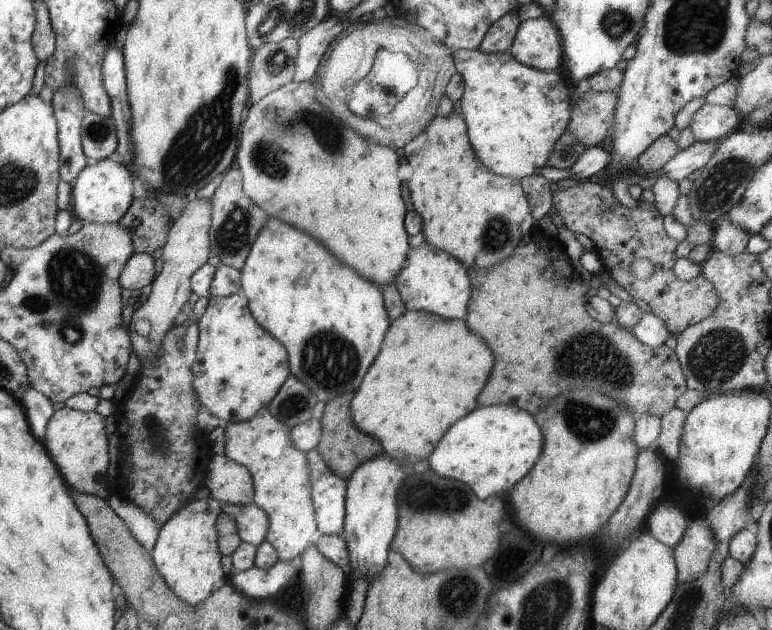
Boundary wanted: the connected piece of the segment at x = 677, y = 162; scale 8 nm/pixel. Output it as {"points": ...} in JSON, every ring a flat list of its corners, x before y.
{"points":[[721,140,694,141,688,148,678,151,661,169,662,175,681,181,702,168,717,150]]}

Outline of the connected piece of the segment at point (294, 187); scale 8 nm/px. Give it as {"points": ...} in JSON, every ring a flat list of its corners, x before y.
{"points":[[313,79,292,81,248,107,246,118,241,122,234,165,243,174,243,191,246,196,267,212,269,217,308,232,320,240,336,258,383,289,385,284,395,282,410,248,404,228,406,206,400,194,402,182,396,176,400,160,398,152,372,139,360,138,320,104,315,91]]}

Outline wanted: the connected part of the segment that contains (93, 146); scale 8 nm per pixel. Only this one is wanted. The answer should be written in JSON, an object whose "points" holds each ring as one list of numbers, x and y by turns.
{"points":[[87,112,81,124,81,143,91,162,114,157,119,143,115,120,111,116]]}

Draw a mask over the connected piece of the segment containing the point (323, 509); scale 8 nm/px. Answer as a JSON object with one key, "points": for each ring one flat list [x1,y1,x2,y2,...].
{"points":[[318,449,307,452,317,529,322,535,343,534,347,482,327,466]]}

